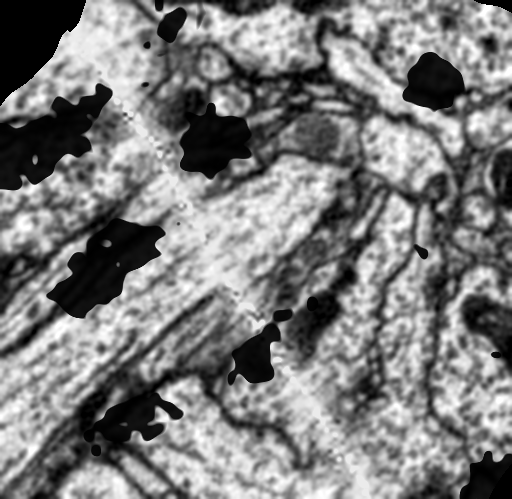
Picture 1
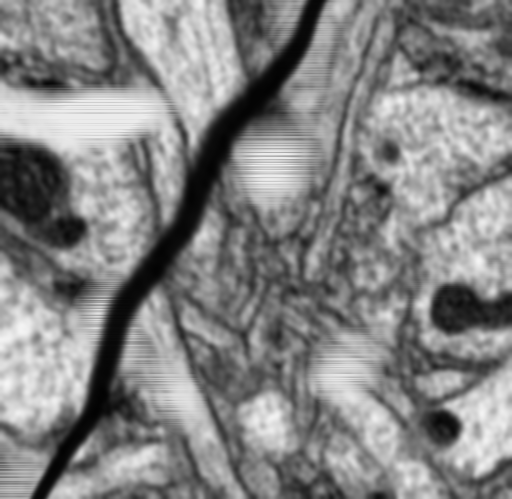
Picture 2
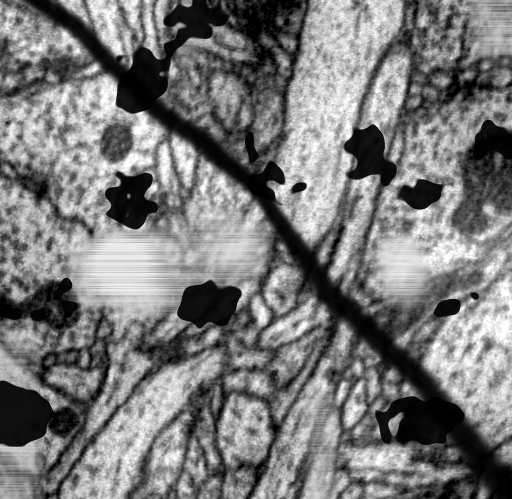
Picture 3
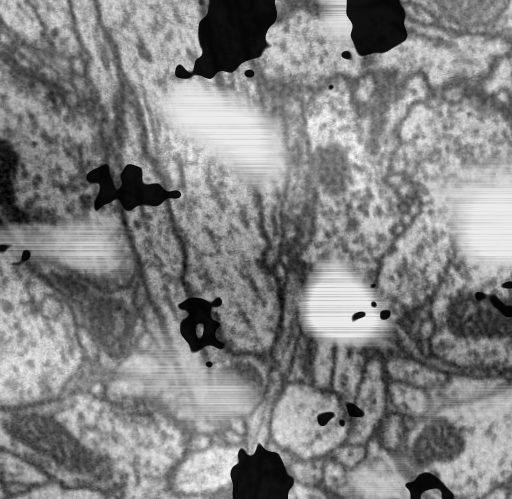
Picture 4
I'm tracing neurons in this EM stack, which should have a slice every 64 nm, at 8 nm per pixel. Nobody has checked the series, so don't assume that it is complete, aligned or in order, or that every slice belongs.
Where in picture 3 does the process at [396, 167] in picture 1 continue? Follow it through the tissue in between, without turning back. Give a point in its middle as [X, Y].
[244, 433]

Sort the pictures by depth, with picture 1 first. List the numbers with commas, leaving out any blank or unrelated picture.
1, 4, 2, 3

